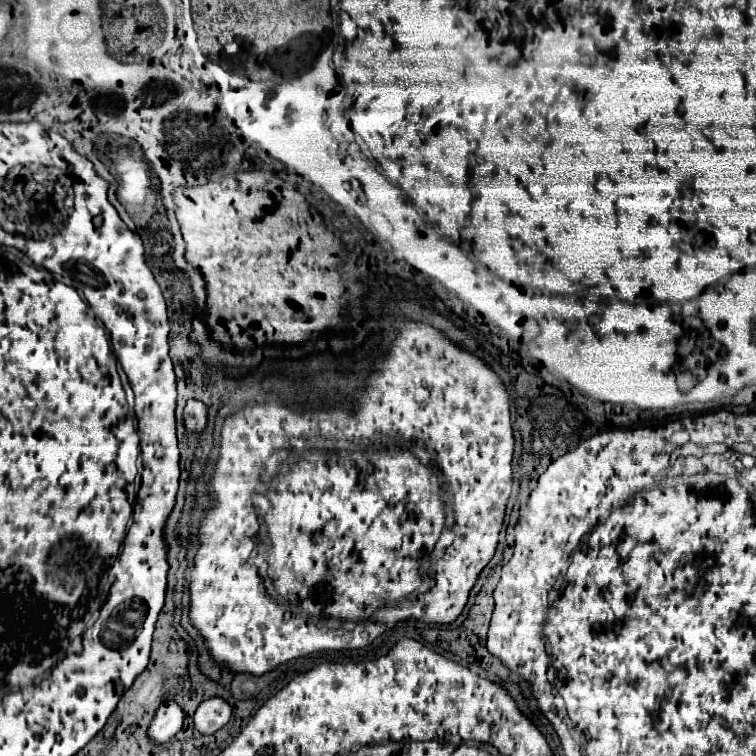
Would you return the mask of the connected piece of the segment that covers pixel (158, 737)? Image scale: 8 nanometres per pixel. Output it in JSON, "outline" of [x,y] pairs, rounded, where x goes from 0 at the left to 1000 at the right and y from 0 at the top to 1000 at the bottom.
{"outline":[[[217,927],[212,933],[212,938],[206,940],[204,954],[198,956],[196,964],[196,975],[204,983],[217,983],[222,978],[228,978],[243,959],[243,940],[233,927]]]}

